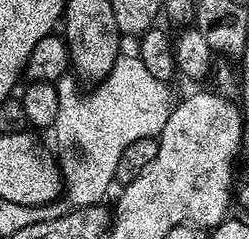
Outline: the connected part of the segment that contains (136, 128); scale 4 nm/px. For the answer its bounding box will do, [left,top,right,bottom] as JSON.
[34,54,173,223]

